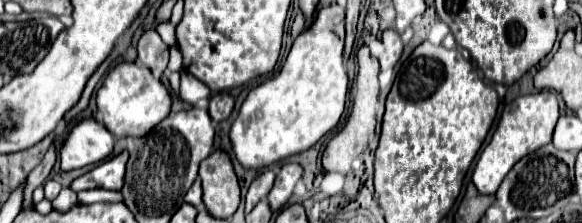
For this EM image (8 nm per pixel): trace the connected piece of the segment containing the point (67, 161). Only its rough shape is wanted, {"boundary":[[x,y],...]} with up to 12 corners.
{"boundary":[[82,119],[60,147],[62,171],[112,155],[114,137]]}

